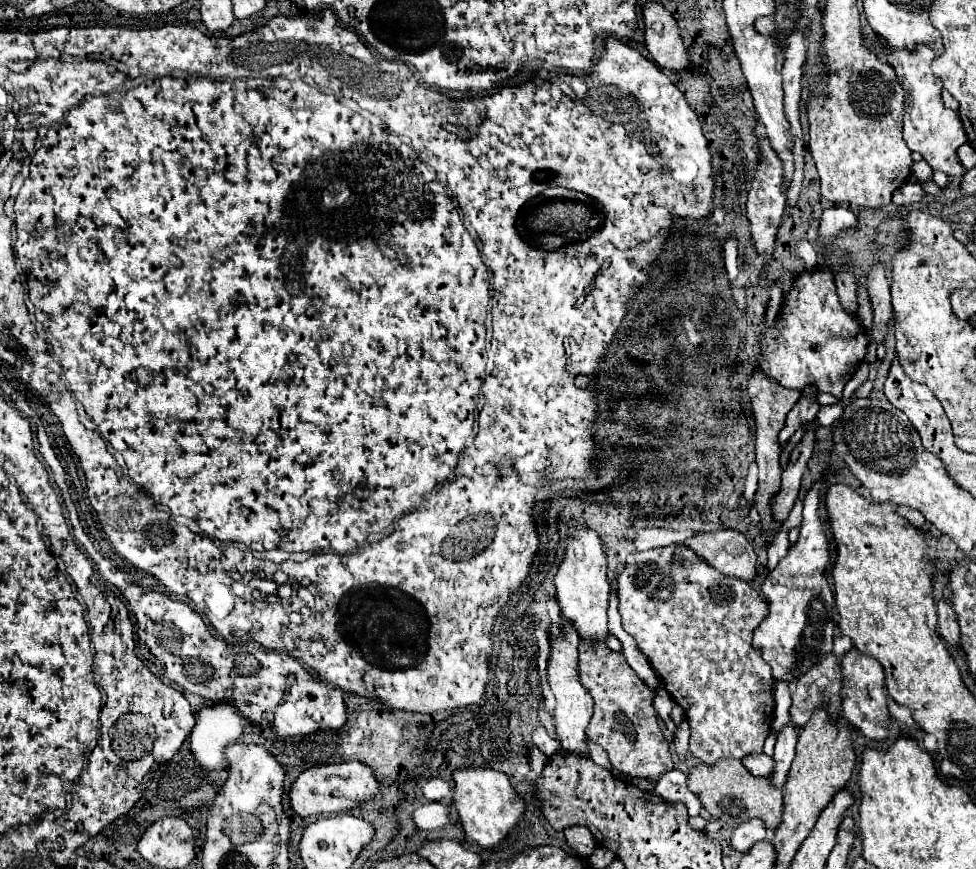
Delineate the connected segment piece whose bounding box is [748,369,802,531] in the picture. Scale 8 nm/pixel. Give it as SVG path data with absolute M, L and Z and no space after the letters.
M754 371L750 375L748 381L748 393L750 393L750 401L752 401L752 411L754 411L754 419L756 419L756 465L760 469L758 473L758 491L756 491L756 509L762 517L762 525L768 531L774 523L770 519L770 499L774 497L774 493L778 493L780 487L780 449L778 449L778 433L780 427L784 425L784 419L788 415L788 411L796 405L796 401L802 397L802 391L792 391L792 389L784 389L778 383L770 381L762 371Z

